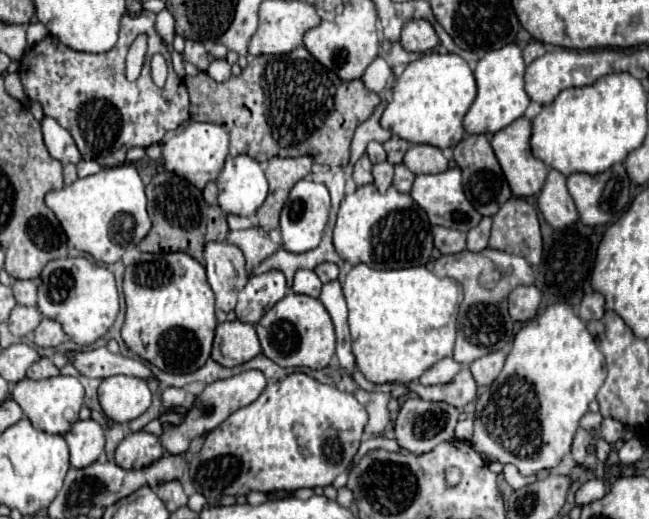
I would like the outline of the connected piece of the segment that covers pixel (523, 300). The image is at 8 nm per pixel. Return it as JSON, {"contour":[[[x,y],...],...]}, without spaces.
{"contour":[[[518,286],[508,296],[508,310],[514,322],[528,322],[536,316],[542,294],[536,286]]]}

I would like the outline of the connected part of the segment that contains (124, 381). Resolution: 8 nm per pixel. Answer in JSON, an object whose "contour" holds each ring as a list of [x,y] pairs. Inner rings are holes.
{"contour":[[[110,376],[98,388],[98,400],[104,414],[114,422],[130,422],[144,414],[152,402],[146,380],[136,376]]]}

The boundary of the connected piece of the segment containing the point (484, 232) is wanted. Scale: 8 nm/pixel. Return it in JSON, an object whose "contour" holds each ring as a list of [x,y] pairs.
{"contour":[[[486,216],[486,218],[482,218],[480,226],[472,228],[472,230],[468,232],[468,250],[470,250],[470,252],[480,252],[480,250],[488,248],[490,224],[492,224],[492,220]]]}

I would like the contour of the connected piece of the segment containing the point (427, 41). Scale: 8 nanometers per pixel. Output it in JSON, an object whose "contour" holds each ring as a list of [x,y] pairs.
{"contour":[[[412,20],[404,26],[400,42],[408,52],[426,52],[438,44],[438,36],[428,20]]]}

